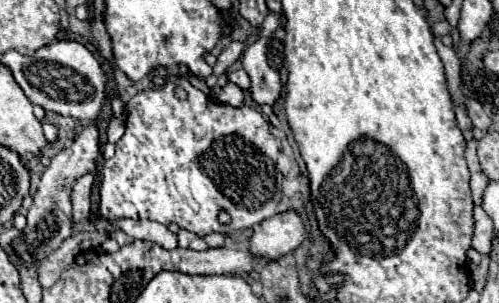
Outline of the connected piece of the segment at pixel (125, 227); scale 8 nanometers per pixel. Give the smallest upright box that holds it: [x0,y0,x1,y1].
[112,220,178,250]

